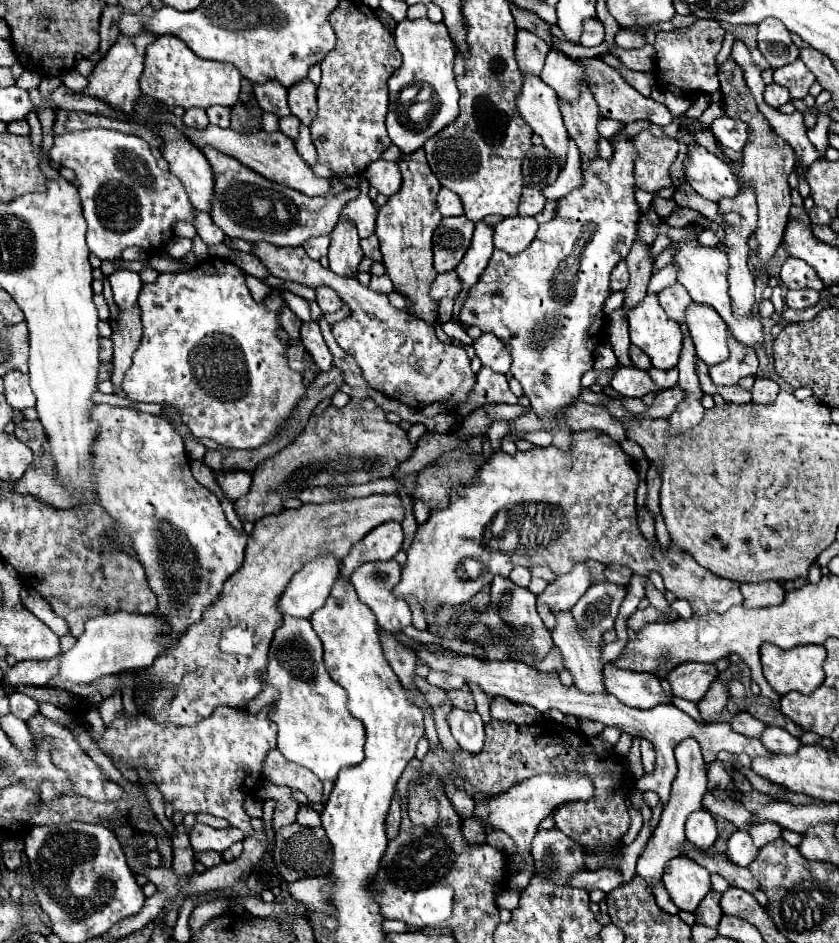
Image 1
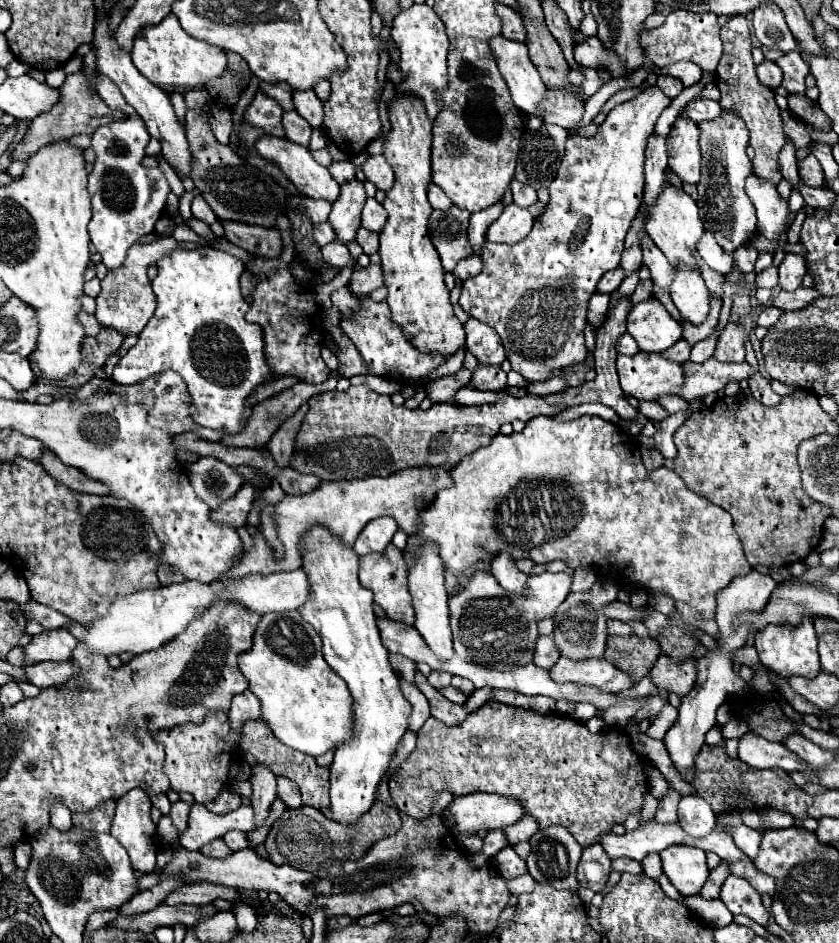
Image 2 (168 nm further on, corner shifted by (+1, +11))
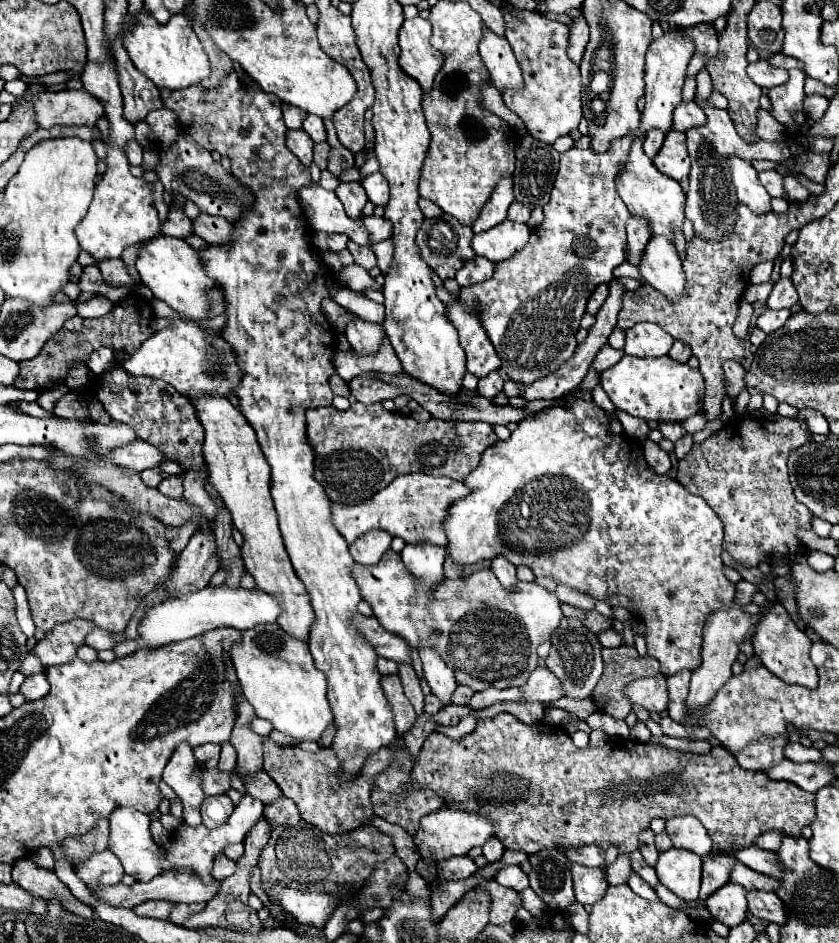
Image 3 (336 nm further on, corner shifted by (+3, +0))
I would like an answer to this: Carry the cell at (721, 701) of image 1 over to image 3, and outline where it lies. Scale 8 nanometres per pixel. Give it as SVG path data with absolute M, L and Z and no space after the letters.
M741 580L735 586L735 590L737 590L735 592L735 604L729 610L715 612L715 616L709 618L709 622L705 624L705 632L703 632L703 664L697 670L693 670L691 686L689 686L689 698L687 698L687 706L691 708L695 720L697 720L699 710L705 708L709 704L709 700L717 694L717 690L729 680L731 664L735 662L735 658L739 654L737 644L751 636L751 616L745 614L741 610L741 606L751 602L751 596L757 592L757 588L751 582Z

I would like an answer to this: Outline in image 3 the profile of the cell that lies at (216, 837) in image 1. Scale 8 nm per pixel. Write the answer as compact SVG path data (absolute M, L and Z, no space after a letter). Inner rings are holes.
M245 794L225 824L221 824L213 830L205 828L203 824L197 828L181 824L167 844L157 844L150 833L151 819L149 815L137 812L133 808L117 808L109 816L109 822L111 822L109 850L121 860L125 874L131 874L139 882L149 882L157 874L173 870L173 868L187 868L187 870L195 872L203 880L203 884L211 884L213 882L211 870L213 870L215 856L221 854L227 844L243 842L245 834L257 824L257 820L261 816L263 816L263 802ZM135 828L139 834L135 834ZM129 830L131 830L131 838L129 838Z

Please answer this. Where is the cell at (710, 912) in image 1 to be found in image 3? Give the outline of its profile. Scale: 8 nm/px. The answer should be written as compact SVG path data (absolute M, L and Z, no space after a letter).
M725 852L713 854L713 858L709 856L703 858L703 876L701 876L701 894L699 894L701 900L707 900L707 896L711 896L715 890L719 890L729 882L733 862L735 856Z

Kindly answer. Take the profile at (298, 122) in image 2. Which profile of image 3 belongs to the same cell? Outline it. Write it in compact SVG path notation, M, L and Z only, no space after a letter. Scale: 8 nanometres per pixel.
M287 130L287 148L299 158L303 166L313 162L313 140L303 130Z

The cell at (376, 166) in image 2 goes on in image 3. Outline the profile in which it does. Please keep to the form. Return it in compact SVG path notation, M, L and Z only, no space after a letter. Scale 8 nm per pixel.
M375 172L375 174L369 174L361 180L367 196L369 196L369 202L373 202L375 206L385 206L387 200L389 200L389 186L387 186L387 180L383 178L381 172Z

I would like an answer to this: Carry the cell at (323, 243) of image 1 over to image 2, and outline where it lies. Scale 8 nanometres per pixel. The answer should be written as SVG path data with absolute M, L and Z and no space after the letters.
M319 223L319 225L313 225L313 239L317 241L319 247L335 241L335 231L331 229L329 223Z

